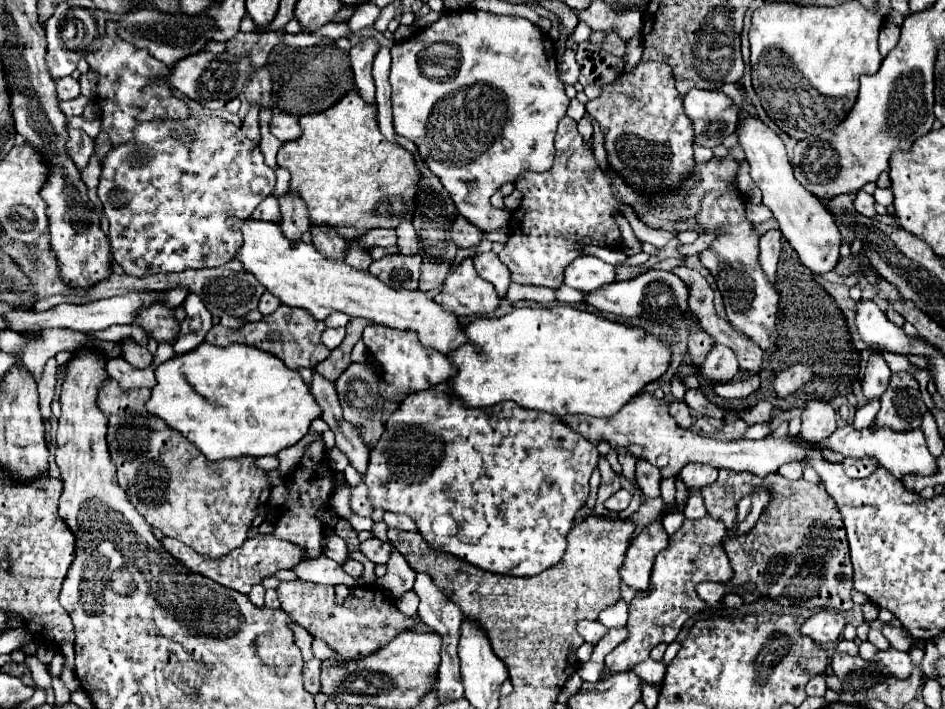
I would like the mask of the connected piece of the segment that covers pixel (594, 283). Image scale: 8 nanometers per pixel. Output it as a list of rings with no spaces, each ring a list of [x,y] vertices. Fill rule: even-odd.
[[[594,256],[576,258],[566,268],[566,274],[564,274],[564,284],[582,292],[596,290],[614,280],[616,280],[616,268]]]

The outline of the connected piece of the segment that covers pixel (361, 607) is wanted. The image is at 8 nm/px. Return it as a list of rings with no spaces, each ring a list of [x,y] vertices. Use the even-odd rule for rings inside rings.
[[[280,582],[278,586],[278,600],[282,604],[282,610],[286,610],[294,620],[304,626],[314,638],[320,638],[328,642],[342,660],[354,660],[358,656],[368,656],[370,652],[382,648],[392,640],[398,632],[416,626],[420,618],[408,618],[396,606],[392,600],[380,590],[380,604],[376,604],[376,596],[370,600],[362,600],[364,596],[350,594],[342,606],[334,604],[334,586],[324,584],[312,584],[312,582]]]

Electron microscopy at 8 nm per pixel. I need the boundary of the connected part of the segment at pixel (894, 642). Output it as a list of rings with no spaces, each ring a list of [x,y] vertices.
[[[884,624],[882,628],[882,634],[886,636],[886,640],[890,642],[892,648],[896,650],[910,650],[910,644],[912,644],[912,636],[904,630],[904,628],[894,628],[890,624]]]

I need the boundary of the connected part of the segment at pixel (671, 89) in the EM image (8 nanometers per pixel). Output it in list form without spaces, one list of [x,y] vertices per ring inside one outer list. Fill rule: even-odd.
[[[640,60],[630,72],[618,76],[616,82],[606,84],[600,98],[586,104],[586,112],[596,118],[604,132],[604,146],[608,152],[610,166],[622,174],[630,184],[642,192],[660,192],[666,186],[678,186],[684,178],[692,174],[694,168],[694,128],[690,118],[682,108],[682,96],[674,86],[672,68],[666,62],[646,62]]]

